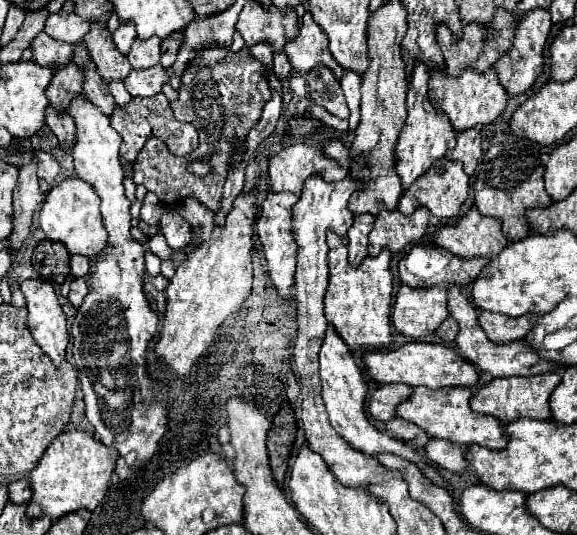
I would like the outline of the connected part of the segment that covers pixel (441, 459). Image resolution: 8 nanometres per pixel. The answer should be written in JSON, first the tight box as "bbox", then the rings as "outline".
{"bbox":[425,437,467,473],"outline":[[[431,437],[429,443],[425,443],[425,455],[431,463],[445,467],[453,473],[461,473],[467,467],[467,461],[463,457],[465,445],[457,445],[457,443],[447,441],[447,439]]]}

